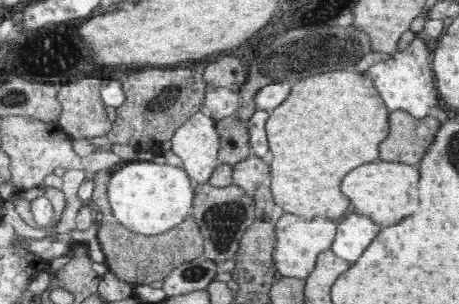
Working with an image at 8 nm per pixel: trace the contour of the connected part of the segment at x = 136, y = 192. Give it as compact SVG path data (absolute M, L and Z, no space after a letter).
M132 161L128 165L124 165L122 169L114 171L108 181L106 181L106 197L112 205L112 213L117 227L123 232L132 232L142 235L158 235L164 231L171 231L172 227L178 227L189 216L193 214L193 206L195 203L195 195L198 186L194 184L187 173L178 167L172 165L160 165L159 163L140 163L140 161Z

